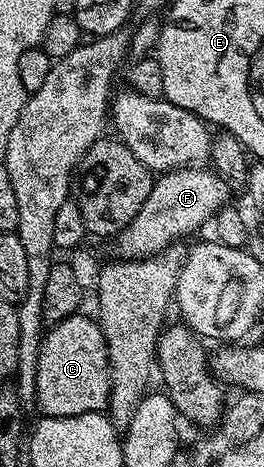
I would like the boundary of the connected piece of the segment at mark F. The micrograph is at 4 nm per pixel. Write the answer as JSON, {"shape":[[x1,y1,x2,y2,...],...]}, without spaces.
{"shape":[[188,167,173,169,154,178,149,199,137,211,137,215,120,233,113,238,114,256,119,259,138,259,153,257,170,248,178,239,185,237,194,229,210,222,215,214,228,204,229,186,214,168]]}

